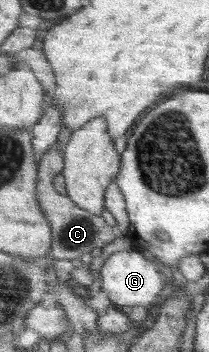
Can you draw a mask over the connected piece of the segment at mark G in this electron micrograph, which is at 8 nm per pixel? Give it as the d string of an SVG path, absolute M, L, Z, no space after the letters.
M136 248L113 253L105 261L99 261L97 269L101 275L101 290L107 293L107 297L114 305L130 305L131 307L141 305L147 308L149 305L154 305L167 283L167 277L159 273L155 262L147 261L143 253L137 253Z

